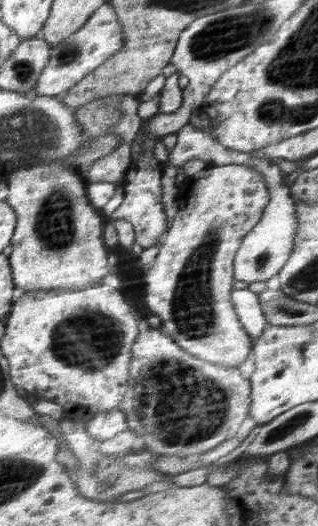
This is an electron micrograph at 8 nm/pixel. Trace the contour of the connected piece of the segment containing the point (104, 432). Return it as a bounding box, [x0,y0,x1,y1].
[87,406,126,445]

